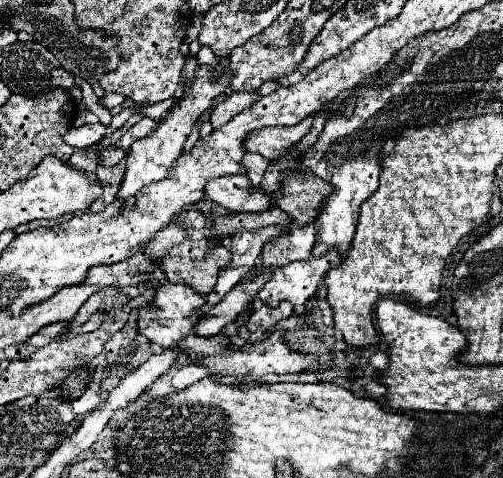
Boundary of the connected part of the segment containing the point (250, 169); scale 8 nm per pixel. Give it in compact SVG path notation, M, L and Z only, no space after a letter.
M244 155L240 163L244 165L244 169L246 169L244 173L248 175L248 179L252 183L258 183L260 181L260 175L264 173L264 169L270 167L270 161L264 159L262 155Z

